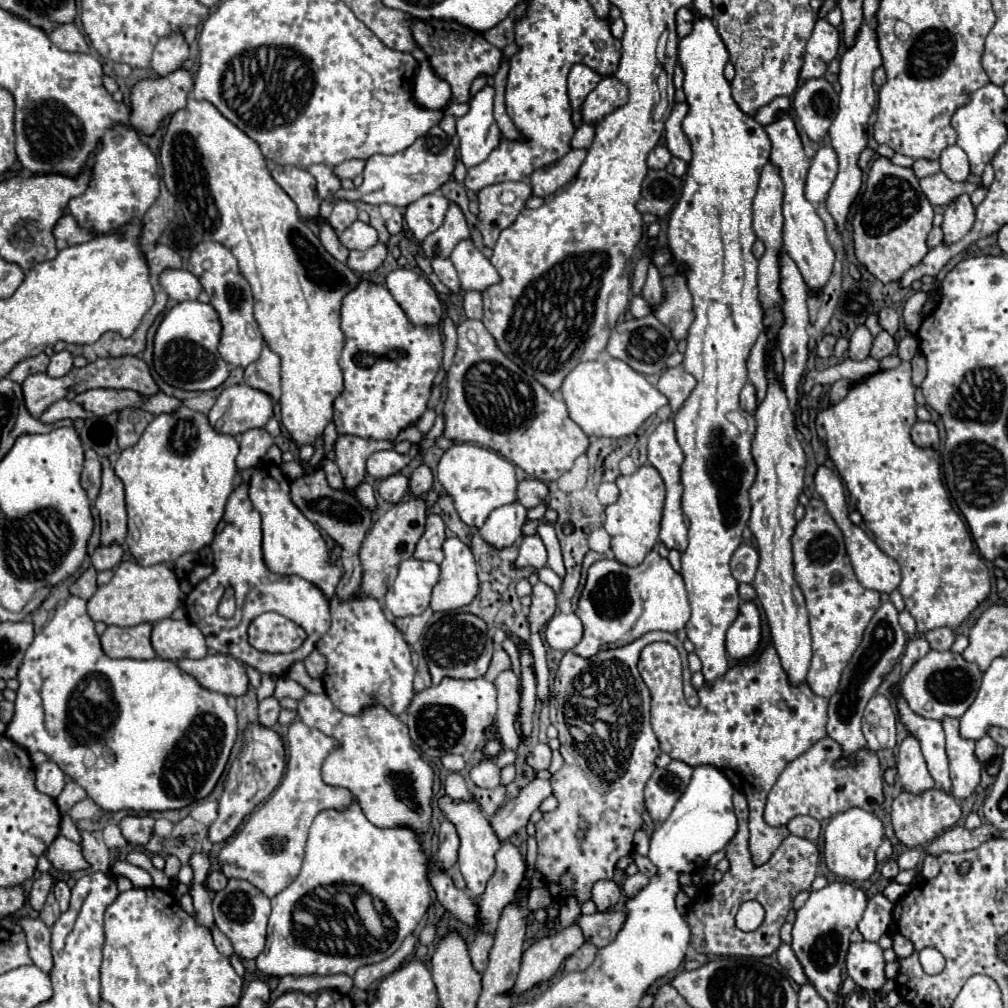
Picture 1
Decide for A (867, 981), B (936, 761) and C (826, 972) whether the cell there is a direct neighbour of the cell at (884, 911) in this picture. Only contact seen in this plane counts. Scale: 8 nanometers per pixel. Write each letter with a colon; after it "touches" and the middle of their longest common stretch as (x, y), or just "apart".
A: touches (869, 940)
B: apart
C: touches (862, 914)

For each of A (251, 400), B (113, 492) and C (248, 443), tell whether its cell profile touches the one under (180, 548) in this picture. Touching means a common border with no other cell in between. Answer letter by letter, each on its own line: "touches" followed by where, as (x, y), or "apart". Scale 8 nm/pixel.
A: touches (216, 429)
B: touches (123, 486)
C: touches (236, 456)

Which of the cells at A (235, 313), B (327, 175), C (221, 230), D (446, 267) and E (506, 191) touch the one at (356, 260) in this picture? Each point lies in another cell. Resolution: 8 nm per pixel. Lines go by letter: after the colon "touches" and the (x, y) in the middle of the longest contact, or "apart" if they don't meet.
A: apart
B: apart
C: touches (353, 270)
D: apart
E: apart

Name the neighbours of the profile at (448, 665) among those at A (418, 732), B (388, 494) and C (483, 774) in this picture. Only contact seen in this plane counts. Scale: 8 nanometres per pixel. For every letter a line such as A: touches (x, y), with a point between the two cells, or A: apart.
A: touches (457, 678)
B: apart
C: apart

